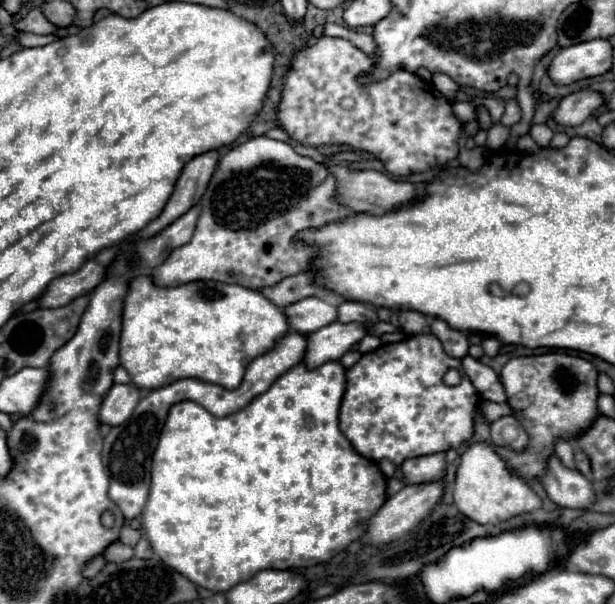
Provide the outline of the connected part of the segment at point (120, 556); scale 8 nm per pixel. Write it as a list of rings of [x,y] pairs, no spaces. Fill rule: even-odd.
[[[114,542],[104,550],[102,556],[106,558],[106,562],[126,562],[128,558],[134,556],[134,550],[122,542]]]

